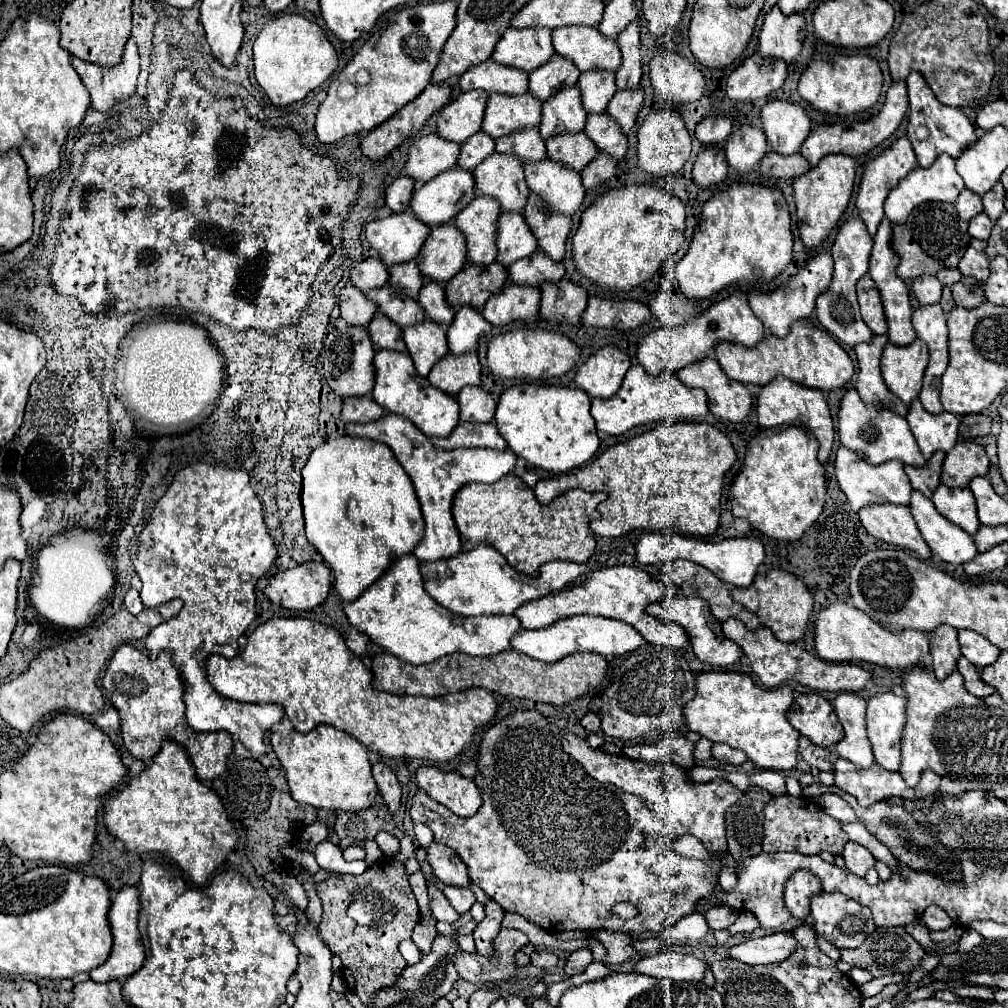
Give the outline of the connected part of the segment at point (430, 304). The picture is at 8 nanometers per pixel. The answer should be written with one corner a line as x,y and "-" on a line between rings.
428,282
422,286
420,296
418,296
418,304
426,312
426,316
432,322
438,322
440,326
448,326
454,318
454,310
448,306
448,302
444,298
444,288
436,282

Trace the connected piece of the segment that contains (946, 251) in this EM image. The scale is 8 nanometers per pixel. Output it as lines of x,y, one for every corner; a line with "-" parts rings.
924,202
916,206
904,224
892,226
892,234
892,246
900,256
896,268
900,278
916,278
924,274
936,274
942,268
956,268
972,240
968,234
968,224
958,218
954,204
942,202

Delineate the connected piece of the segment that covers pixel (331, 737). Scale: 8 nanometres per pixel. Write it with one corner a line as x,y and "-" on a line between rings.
318,724
308,734
292,730
288,734
270,732
272,748
286,770
290,794
300,804
322,810
364,810
376,798
376,782
370,772
368,750
350,734
326,724

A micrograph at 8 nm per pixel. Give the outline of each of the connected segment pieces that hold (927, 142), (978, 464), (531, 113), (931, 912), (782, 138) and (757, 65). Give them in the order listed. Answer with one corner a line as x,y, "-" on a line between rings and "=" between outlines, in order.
912,72
906,78
906,86
908,86
908,98
910,98
908,140
912,142
912,148
916,152
918,166
930,168
940,154
950,154
952,158
958,158
966,146
978,140
974,126
964,116
964,112
960,108
950,108
946,104
940,104
932,94
932,90
928,88
926,80
918,72
=
960,440
954,450
946,454
946,460
942,464
942,484
950,488
968,486
968,482
976,476
988,476
990,458
984,452
984,446
=
528,92
520,96
492,94
484,112
482,132
498,140
518,130
538,128
540,118
542,118
542,102
532,98
532,94
=
928,906
922,916
920,916
920,922
930,930
930,932
936,932
936,930
946,930
952,926
952,920
948,918
948,914
938,908
938,906
=
786,100
768,102
760,112
760,120
770,150
784,156
796,154
812,130
804,108
=
756,52
728,76
726,94
734,104
740,102
748,104
776,92
784,84
784,80
786,80
786,64
766,62

